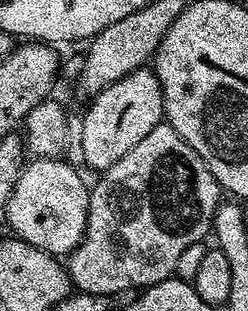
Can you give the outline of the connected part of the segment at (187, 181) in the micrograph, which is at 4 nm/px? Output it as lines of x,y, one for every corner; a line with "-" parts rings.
162,123
154,127
146,139
141,139
133,149
126,151
114,167
103,170
99,177
100,182
90,189
88,230
80,246
66,261
68,277
79,292
115,295
123,289
149,289
175,274
178,259
190,243
204,241
212,233
212,220
217,207
222,204
220,184
198,151
194,151
194,147
190,147
172,125

